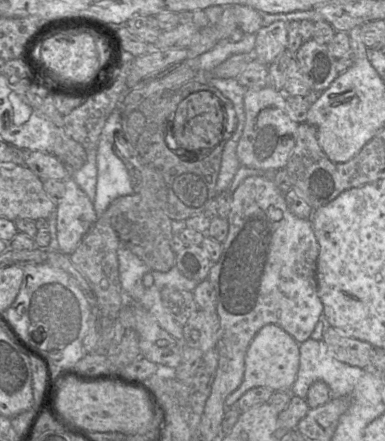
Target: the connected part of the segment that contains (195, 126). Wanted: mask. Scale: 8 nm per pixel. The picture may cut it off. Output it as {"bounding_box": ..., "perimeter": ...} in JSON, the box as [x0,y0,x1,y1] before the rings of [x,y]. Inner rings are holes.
{"bounding_box":[171,90,237,151],"perimeter":[[[200,90],[189,94],[178,104],[171,117],[171,125],[179,148],[196,151],[214,146],[221,140],[228,141],[236,129],[237,117],[231,100],[223,96],[219,98],[211,91]]]}

